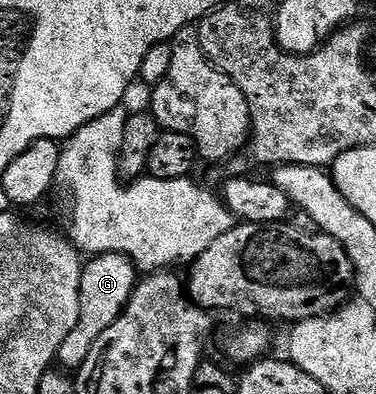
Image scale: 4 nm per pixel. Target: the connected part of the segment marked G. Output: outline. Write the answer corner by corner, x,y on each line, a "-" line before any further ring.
98,254
91,259
92,262
83,267
80,272
80,315
78,324
62,340
58,355
59,365
73,366
79,368
83,366
94,340
118,320
118,316
126,308
126,304
138,281
138,271
136,263
131,262
124,254

